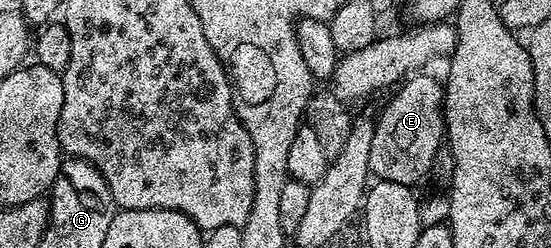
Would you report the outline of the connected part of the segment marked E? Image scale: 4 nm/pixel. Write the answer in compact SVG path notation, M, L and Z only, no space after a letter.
M419 73L408 78L393 94L393 99L386 105L381 115L376 118L373 135L373 149L370 155L370 172L378 179L394 181L406 187L416 186L425 174L429 175L434 168L436 154L442 150L446 121L443 118L444 86L439 84L427 73Z

